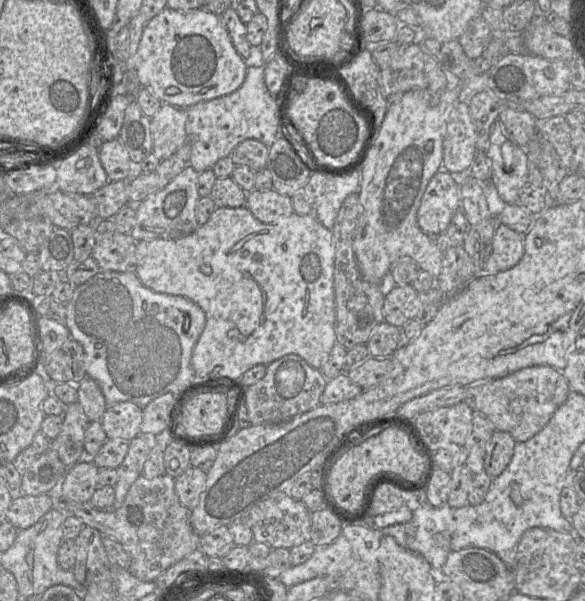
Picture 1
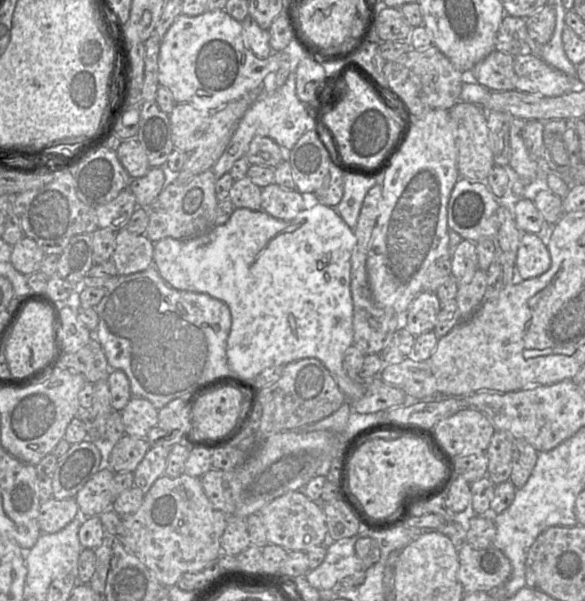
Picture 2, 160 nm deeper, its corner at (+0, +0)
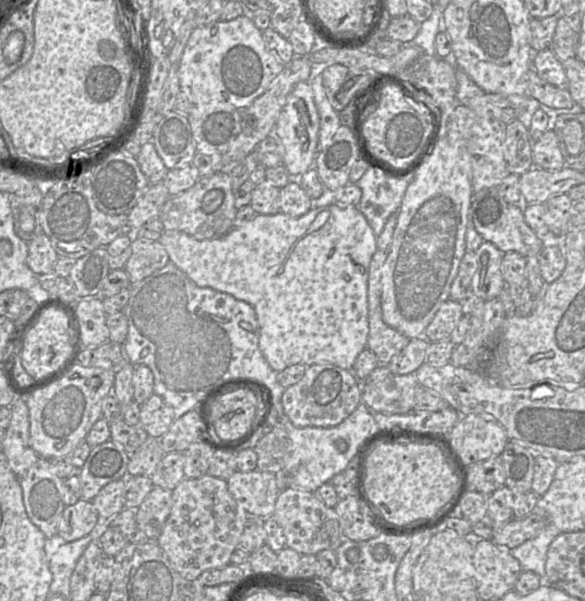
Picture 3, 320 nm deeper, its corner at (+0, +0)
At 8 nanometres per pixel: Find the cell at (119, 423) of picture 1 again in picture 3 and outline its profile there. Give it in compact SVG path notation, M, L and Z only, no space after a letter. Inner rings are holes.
M157 394L140 404L139 426L150 437L160 438L175 420L172 408Z

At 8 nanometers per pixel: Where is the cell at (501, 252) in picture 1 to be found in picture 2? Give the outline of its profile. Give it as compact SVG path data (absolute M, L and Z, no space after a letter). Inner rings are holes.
M533 233L521 236L514 266L514 283L533 278L546 272L551 266L551 256L547 245Z

